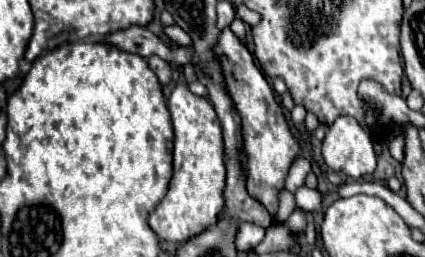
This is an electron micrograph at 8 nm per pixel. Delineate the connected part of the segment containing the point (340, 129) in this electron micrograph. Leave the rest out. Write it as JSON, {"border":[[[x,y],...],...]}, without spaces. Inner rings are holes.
{"border":[[[338,117],[322,141],[324,163],[336,173],[360,179],[376,169],[376,153],[370,135],[354,117]]]}

